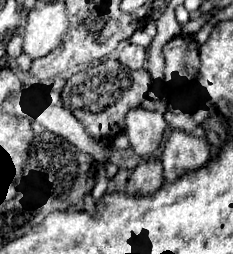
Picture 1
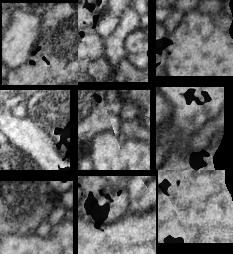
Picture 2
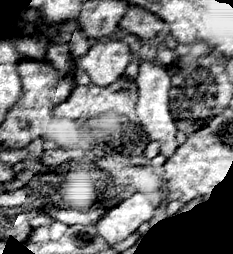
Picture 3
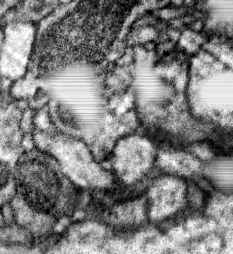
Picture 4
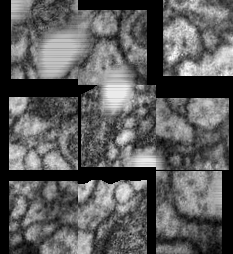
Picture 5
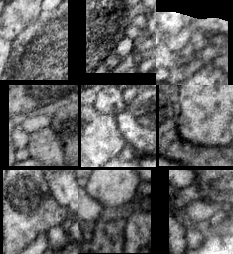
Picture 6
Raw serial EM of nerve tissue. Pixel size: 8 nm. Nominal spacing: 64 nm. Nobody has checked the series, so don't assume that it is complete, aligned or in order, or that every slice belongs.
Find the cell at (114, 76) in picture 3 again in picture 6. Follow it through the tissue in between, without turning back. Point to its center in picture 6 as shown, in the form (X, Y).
(113, 182)

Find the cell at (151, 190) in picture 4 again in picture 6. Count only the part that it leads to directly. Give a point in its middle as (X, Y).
(144, 228)

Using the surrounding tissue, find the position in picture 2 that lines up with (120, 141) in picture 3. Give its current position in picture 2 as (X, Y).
(51, 103)

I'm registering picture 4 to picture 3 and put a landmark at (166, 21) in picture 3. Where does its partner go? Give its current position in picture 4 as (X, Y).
(109, 224)

